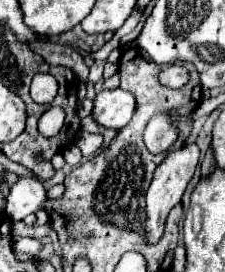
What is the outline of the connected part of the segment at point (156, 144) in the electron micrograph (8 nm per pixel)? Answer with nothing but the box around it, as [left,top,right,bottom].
[145,115,179,153]

